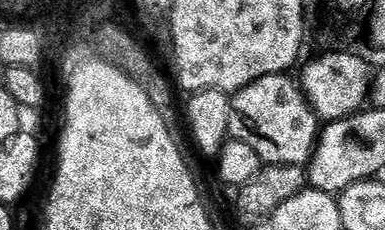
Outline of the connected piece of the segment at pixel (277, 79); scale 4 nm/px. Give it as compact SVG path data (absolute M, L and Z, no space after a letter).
M287 73L261 77L230 96L230 138L245 141L263 158L264 164L276 167L310 164L321 130L321 121L315 116L306 93L291 77Z

